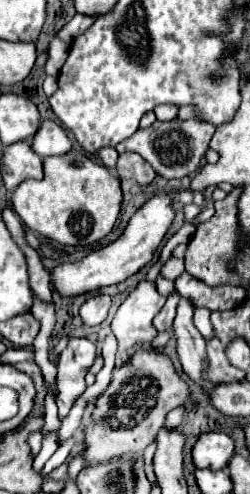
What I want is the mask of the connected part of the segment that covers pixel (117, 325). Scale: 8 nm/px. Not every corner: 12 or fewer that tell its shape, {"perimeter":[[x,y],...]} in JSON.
{"perimeter":[[155,284],[139,286],[111,322],[115,367],[157,334],[153,318],[165,298]]}

